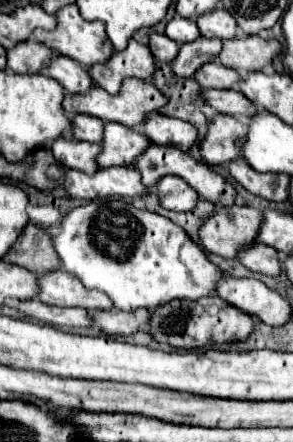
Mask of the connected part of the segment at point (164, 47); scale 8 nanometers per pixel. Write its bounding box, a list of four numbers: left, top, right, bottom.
[148,33,178,63]

